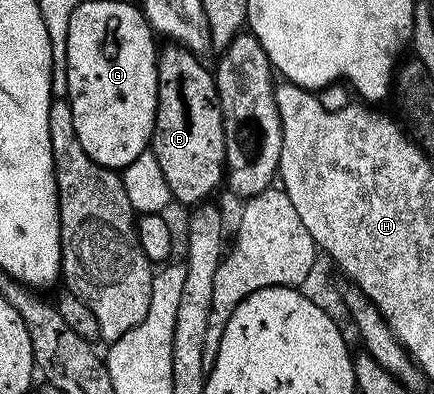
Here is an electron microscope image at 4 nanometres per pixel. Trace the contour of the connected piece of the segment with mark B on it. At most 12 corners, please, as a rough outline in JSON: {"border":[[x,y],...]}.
{"border":[[157,55],[151,149],[172,201],[212,199],[225,129],[212,69]]}

